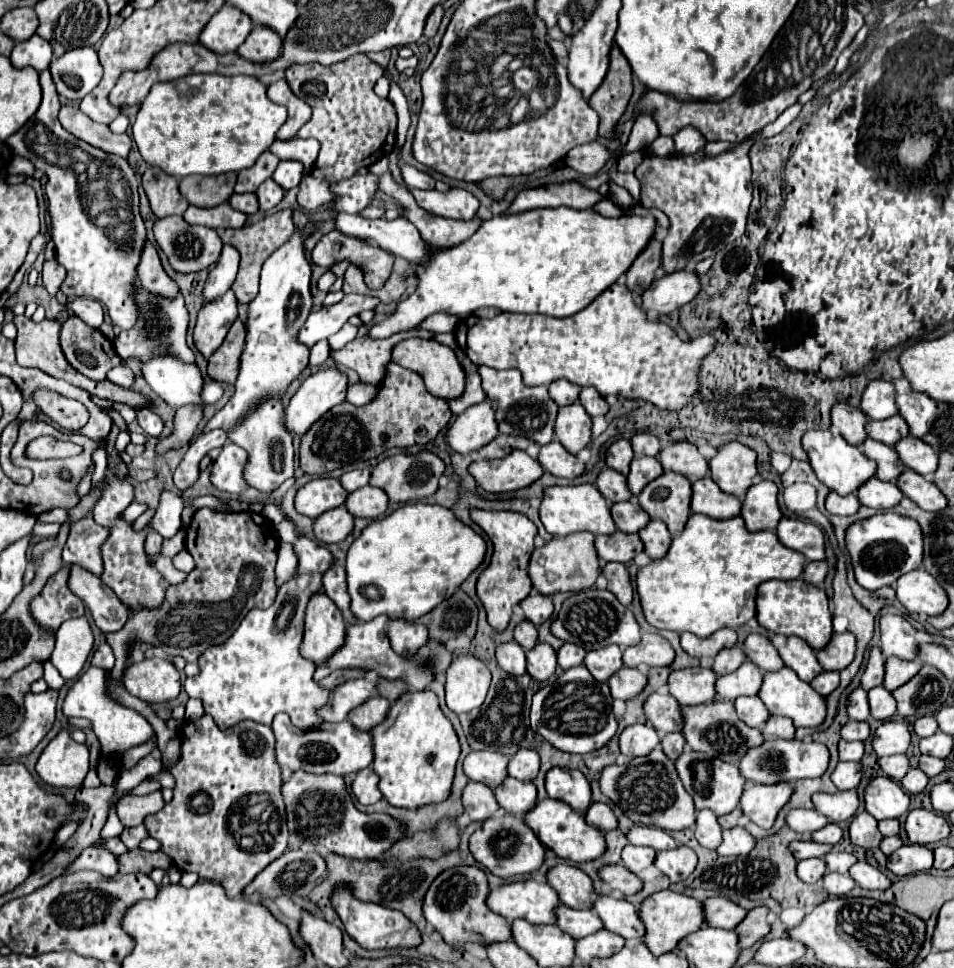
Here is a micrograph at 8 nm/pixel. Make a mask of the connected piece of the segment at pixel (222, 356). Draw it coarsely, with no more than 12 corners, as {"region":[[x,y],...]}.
{"region":[[244,323],[230,327],[210,355],[208,375],[236,383],[246,339]]}

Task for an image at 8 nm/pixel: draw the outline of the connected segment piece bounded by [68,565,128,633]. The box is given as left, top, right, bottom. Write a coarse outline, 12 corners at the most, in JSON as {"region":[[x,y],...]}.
{"region":[[70,565],[68,589],[90,609],[100,631],[128,619],[100,577]]}

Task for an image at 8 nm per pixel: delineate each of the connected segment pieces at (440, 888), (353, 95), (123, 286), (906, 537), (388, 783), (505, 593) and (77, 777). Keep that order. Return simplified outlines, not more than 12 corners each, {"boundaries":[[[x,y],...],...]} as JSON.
{"boundaries":[[[478,867],[442,873],[426,921],[454,949],[512,941]],[[362,53],[286,69],[312,107],[298,137],[320,141],[298,203],[330,203],[332,183],[392,153],[396,109],[372,89]],[[20,129],[6,143],[42,169],[60,291],[104,303],[120,329],[147,239],[134,213],[126,243],[96,227],[76,173],[50,165]],[[890,511],[846,531],[856,581],[896,583],[924,559],[924,535]],[[434,693],[370,731],[384,799],[450,797],[460,743]],[[472,511],[494,543],[476,589],[494,631],[532,591],[536,525],[514,511]],[[60,731],[36,763],[42,783],[78,789],[88,749]]]}

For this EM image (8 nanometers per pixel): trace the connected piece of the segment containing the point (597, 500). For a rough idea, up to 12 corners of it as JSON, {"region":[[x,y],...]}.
{"region":[[596,485],[548,487],[548,533],[612,535],[610,505]]}

